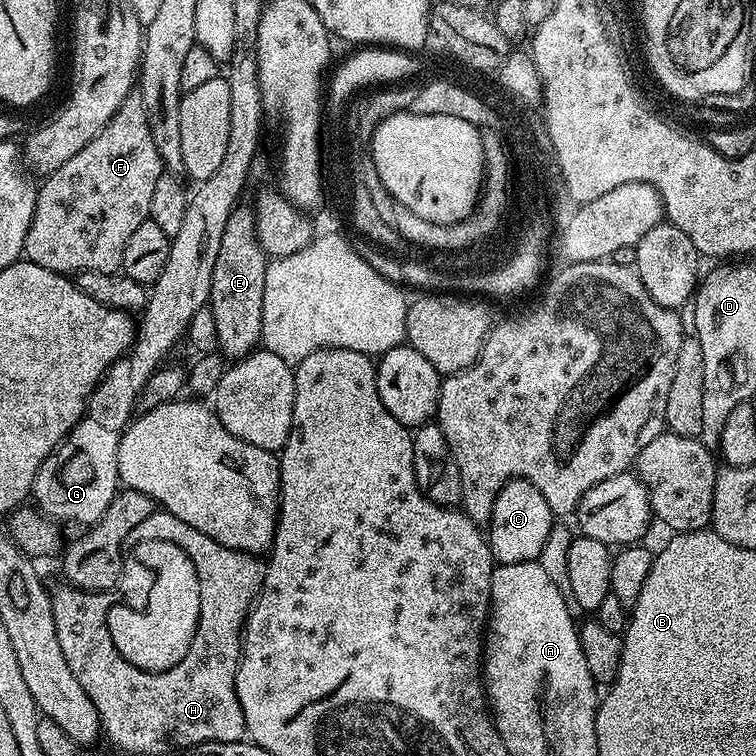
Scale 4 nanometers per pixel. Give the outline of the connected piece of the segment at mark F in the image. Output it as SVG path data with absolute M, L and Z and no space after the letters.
M130 95L124 99L122 106L114 114L114 118L110 118L110 122L90 143L82 146L82 150L78 150L78 154L74 154L74 158L70 158L70 162L66 162L59 170L47 173L45 180L48 181L39 185L36 193L36 205L34 206L34 218L30 222L30 230L26 234L26 242L24 243L23 259L34 262L51 272L61 274L121 271L124 267L122 254L126 254L126 242L130 242L134 230L138 230L138 226L142 226L142 222L146 222L150 218L150 198L154 194L154 185L158 183L160 176L165 175L165 172L162 158L154 146L154 138L150 138L150 125L146 122L146 110L142 106L139 95Z

